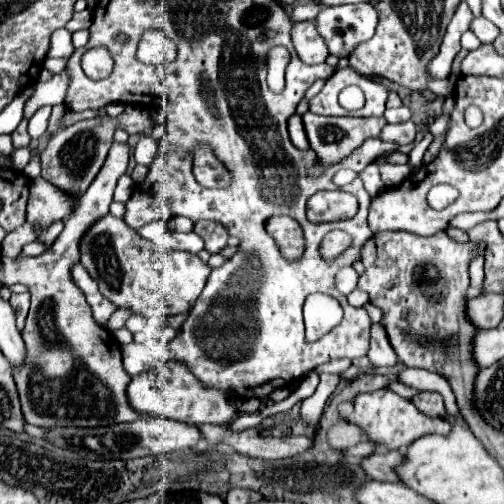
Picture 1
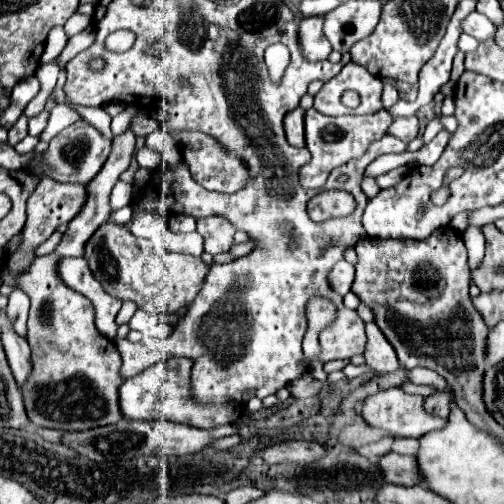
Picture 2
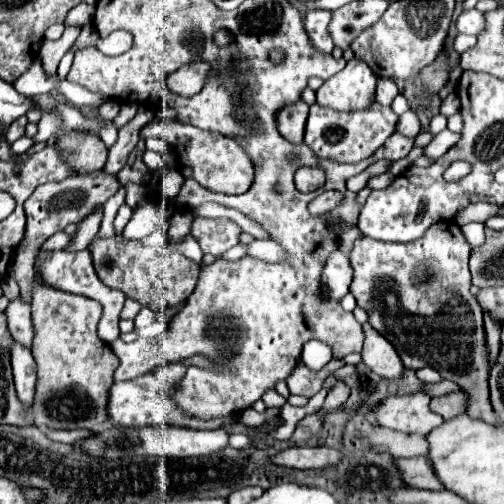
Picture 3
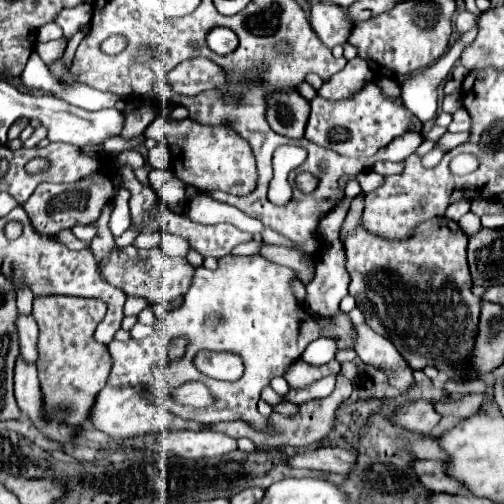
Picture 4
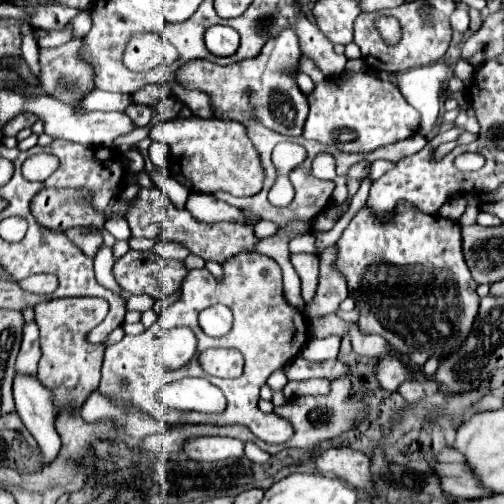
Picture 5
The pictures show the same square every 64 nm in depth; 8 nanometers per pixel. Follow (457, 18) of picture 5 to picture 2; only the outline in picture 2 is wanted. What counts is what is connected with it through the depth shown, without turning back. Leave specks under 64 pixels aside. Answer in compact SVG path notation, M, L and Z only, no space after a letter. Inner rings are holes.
M472 12L464 22L462 22L462 28L466 34L478 38L478 40L488 40L488 36L494 36L496 32L496 26L480 12Z

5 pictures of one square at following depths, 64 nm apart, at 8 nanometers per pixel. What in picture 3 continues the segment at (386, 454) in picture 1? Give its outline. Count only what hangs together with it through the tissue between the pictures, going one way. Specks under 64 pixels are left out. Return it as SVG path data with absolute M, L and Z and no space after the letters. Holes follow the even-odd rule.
M424 456L394 458L394 466L400 472L400 480L412 488L426 488L426 490L440 490L442 488L442 484L436 482L438 478Z

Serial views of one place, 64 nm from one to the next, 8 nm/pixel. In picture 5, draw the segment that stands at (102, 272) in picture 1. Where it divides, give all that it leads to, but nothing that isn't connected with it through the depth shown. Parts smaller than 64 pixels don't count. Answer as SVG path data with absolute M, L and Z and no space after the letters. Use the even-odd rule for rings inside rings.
M128 250L122 258L118 258L112 266L112 274L118 282L118 286L126 294L148 294L154 300L162 300L172 296L180 284L184 282L184 276L188 274L188 268L184 266L182 260L166 260L152 250L138 252L138 250Z

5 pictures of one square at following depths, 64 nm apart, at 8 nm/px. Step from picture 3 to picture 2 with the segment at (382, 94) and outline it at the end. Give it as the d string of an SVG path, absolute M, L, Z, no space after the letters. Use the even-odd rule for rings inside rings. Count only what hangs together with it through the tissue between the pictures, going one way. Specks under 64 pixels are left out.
M384 84L384 94L382 94L382 102L384 102L384 108L390 108L398 102L398 90L392 86L392 84Z

